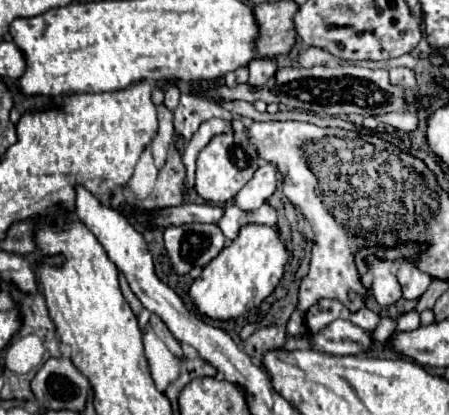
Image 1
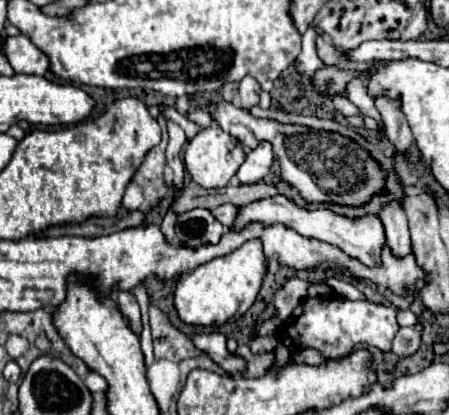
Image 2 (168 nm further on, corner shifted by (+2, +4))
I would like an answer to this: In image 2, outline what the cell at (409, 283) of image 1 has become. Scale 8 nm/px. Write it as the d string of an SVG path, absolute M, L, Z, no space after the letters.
M389 200L379 214L383 226L385 226L385 236L387 236L387 246L391 246L393 254L407 254L411 250L411 236L409 236L409 226L407 226L407 216L399 200Z

